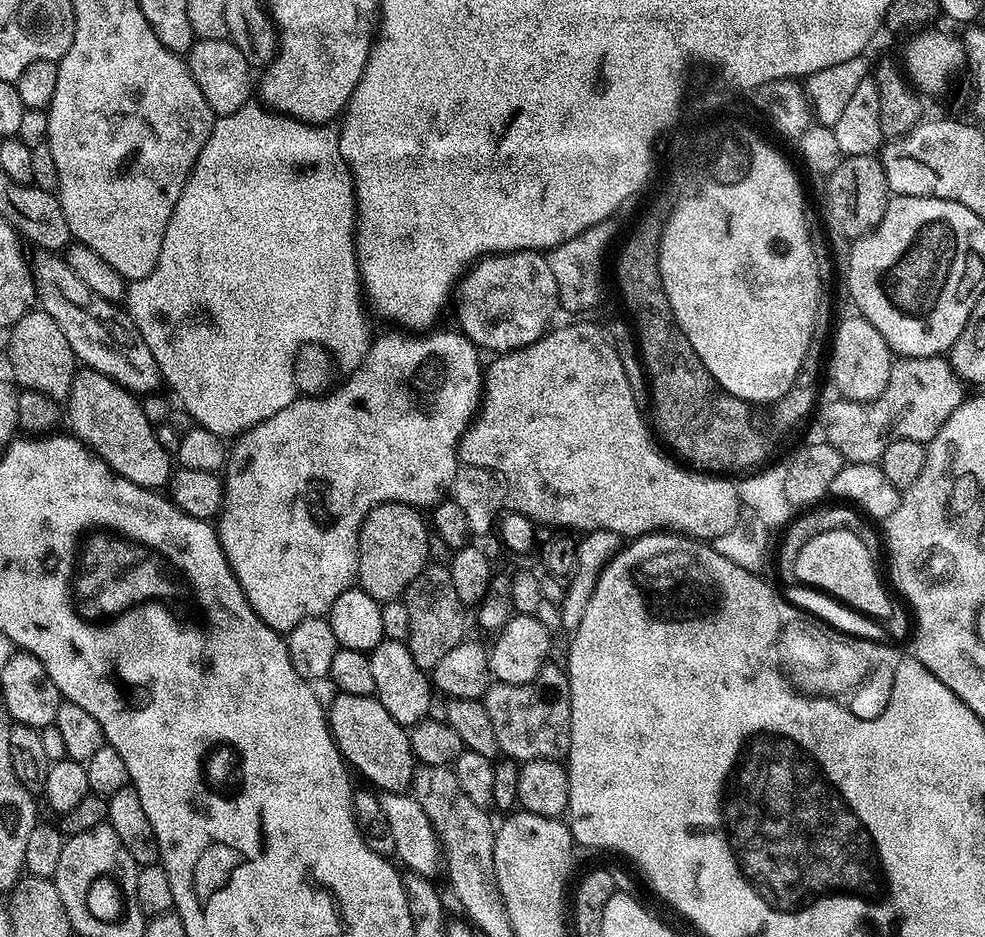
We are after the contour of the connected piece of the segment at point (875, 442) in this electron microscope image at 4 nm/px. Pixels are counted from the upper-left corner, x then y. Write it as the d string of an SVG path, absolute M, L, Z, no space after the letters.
M901 356L893 359L890 370L890 382L882 394L873 400L845 400L836 401L824 412L824 436L827 443L832 444L844 455L850 464L875 464L882 458L883 451L896 439L913 439L914 442L927 445L933 440L954 410L966 398L965 381L952 369L951 363L944 356Z

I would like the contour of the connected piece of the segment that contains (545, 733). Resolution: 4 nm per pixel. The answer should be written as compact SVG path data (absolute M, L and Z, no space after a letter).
M551 662L545 663L544 669L541 670L530 682L525 684L501 684L499 682L492 682L488 685L487 692L482 697L486 710L490 714L490 718L494 722L494 734L498 738L498 746L501 753L507 759L517 762L523 762L526 760L558 760L563 761L564 755L571 753L574 748L574 701L570 694L570 682L568 681L568 673L565 669L556 668Z

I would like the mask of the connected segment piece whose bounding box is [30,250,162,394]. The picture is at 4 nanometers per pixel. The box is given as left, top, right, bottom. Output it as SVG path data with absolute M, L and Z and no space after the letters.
M43 250L35 254L30 260L35 303L39 311L50 314L62 326L62 334L66 334L77 361L85 369L109 376L133 394L155 393L162 384L158 362L154 362L150 346L140 337L138 326L127 311L106 302L106 298L98 298L90 286L78 282L74 270L59 255Z

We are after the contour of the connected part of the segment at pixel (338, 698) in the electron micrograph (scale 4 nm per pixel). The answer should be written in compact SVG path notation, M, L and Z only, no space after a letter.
M345 692L333 695L332 705L326 708L328 728L336 740L340 755L353 769L365 776L373 789L385 792L401 792L413 783L418 761L412 754L410 732L394 718L375 696L359 696Z

